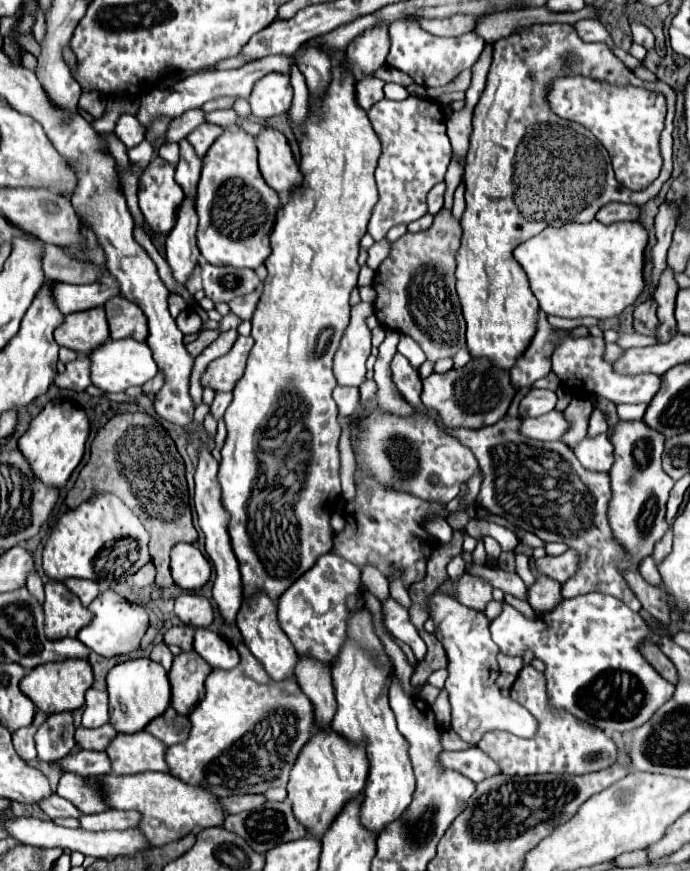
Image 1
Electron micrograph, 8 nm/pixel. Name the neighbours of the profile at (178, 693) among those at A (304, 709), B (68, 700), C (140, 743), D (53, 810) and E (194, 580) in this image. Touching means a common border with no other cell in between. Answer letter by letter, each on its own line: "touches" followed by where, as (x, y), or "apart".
A: touches (204, 694)
B: apart
C: apart
D: apart
E: apart

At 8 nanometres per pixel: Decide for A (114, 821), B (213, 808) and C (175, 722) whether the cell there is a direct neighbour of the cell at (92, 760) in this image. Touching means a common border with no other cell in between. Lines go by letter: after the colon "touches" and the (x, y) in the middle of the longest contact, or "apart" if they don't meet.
A: apart
B: touches (99, 775)
C: apart

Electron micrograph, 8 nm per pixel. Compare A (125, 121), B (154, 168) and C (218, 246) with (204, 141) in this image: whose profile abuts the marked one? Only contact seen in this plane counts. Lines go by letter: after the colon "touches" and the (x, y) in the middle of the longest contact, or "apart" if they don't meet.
A: apart
B: apart
C: touches (212, 143)

